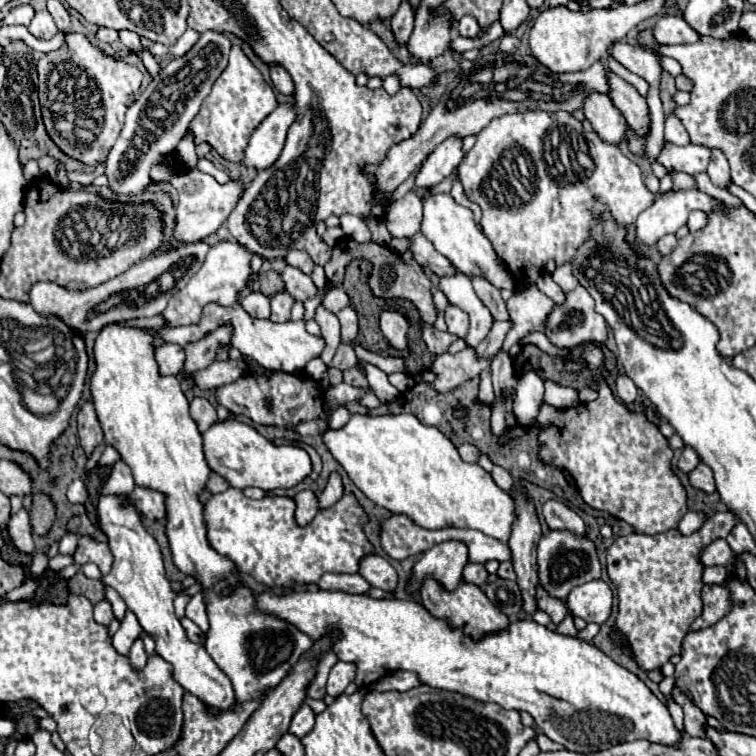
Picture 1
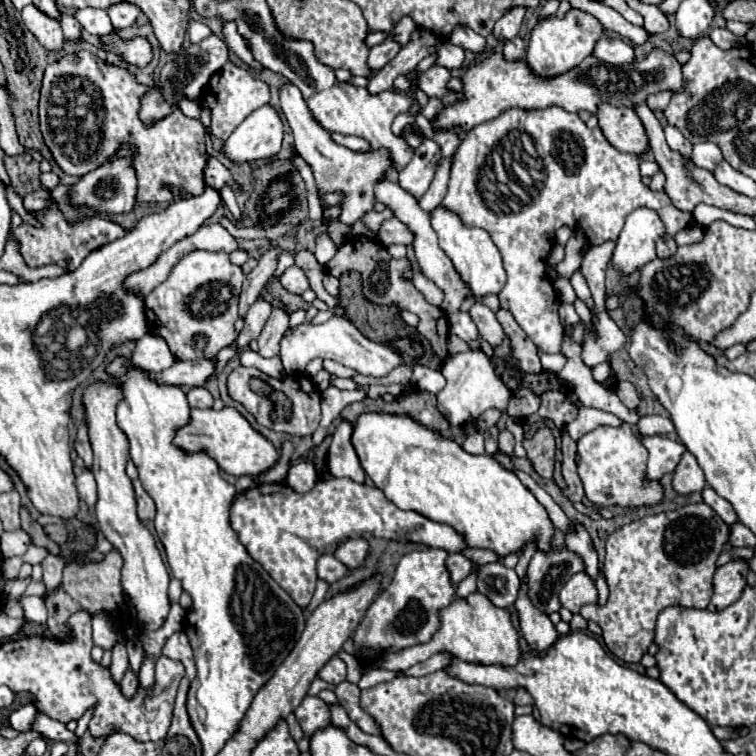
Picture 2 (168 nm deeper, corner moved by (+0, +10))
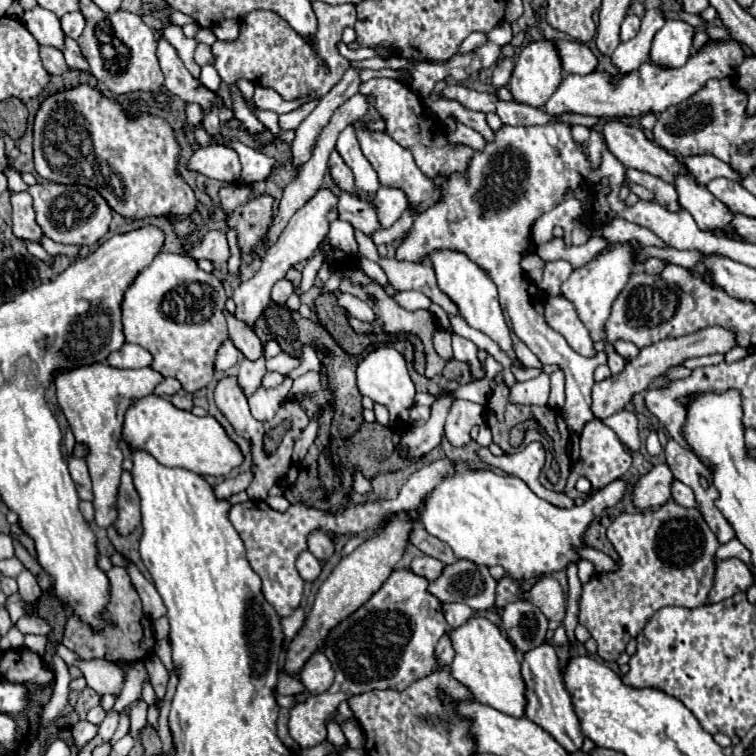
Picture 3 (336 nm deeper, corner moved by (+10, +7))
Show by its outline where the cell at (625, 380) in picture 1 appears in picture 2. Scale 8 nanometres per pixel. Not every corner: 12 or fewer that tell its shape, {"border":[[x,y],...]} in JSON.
{"border":[[632,383],[616,387],[620,401],[632,413],[638,411],[638,395]]}

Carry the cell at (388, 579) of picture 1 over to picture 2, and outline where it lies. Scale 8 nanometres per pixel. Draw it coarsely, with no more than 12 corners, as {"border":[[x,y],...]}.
{"border":[[346,539],[334,557],[346,567],[362,565],[368,543],[364,539]]}

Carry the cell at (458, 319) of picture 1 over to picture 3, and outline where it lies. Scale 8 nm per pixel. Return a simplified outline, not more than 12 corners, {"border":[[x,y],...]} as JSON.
{"border":[[452,334],[454,358],[472,366],[474,378],[484,378],[476,346]]}

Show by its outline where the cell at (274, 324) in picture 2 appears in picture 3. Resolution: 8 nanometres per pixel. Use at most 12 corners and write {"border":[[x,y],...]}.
{"border":[[266,358],[242,360],[238,382],[250,396],[266,374]]}

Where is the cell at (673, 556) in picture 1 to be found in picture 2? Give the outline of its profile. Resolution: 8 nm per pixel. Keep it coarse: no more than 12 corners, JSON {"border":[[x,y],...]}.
{"border":[[694,503],[608,535],[580,615],[638,663],[668,605],[706,609],[730,527]]}

